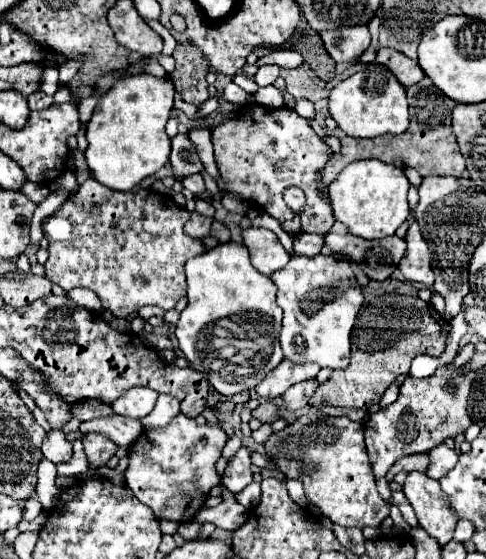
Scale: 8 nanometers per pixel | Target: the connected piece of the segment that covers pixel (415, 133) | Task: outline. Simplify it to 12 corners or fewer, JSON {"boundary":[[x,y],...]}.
{"boundary":[[429,77],[407,89],[411,123],[401,135],[341,139],[323,173],[381,159],[421,177],[465,171],[451,133],[455,101]]}

